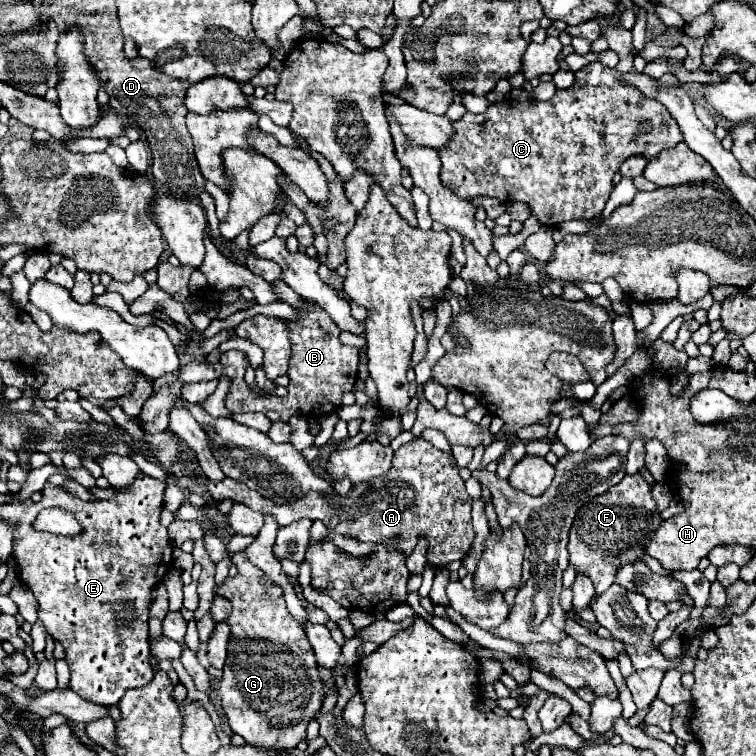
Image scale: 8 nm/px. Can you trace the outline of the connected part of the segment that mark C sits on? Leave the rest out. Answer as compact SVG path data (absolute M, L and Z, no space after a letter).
M592 62L574 72L574 76L574 86L556 90L548 102L506 100L490 104L484 114L466 112L464 118L456 120L452 142L438 150L444 186L466 200L484 194L500 202L524 202L544 226L558 226L568 220L598 216L612 192L612 178L626 158L644 156L652 160L682 140L682 132L668 110L634 86L624 84L616 68Z

